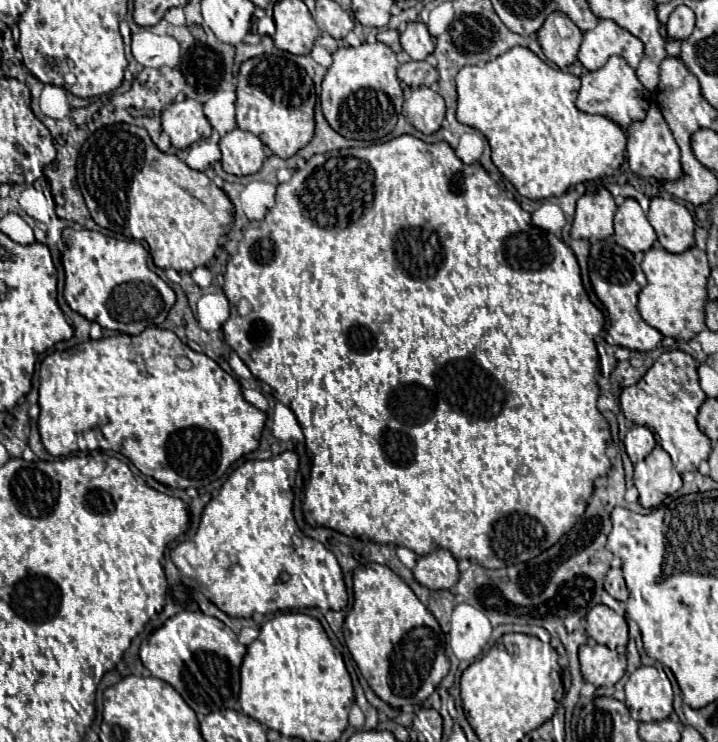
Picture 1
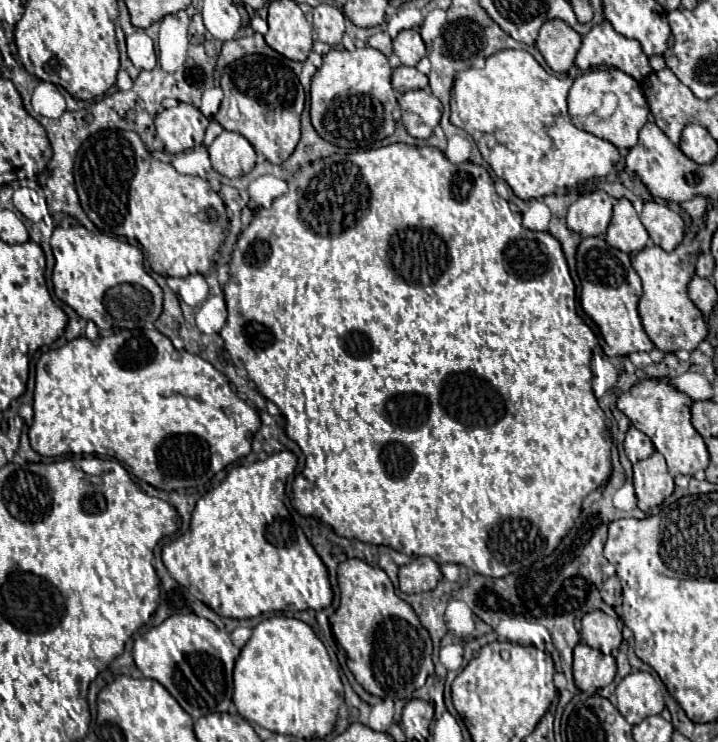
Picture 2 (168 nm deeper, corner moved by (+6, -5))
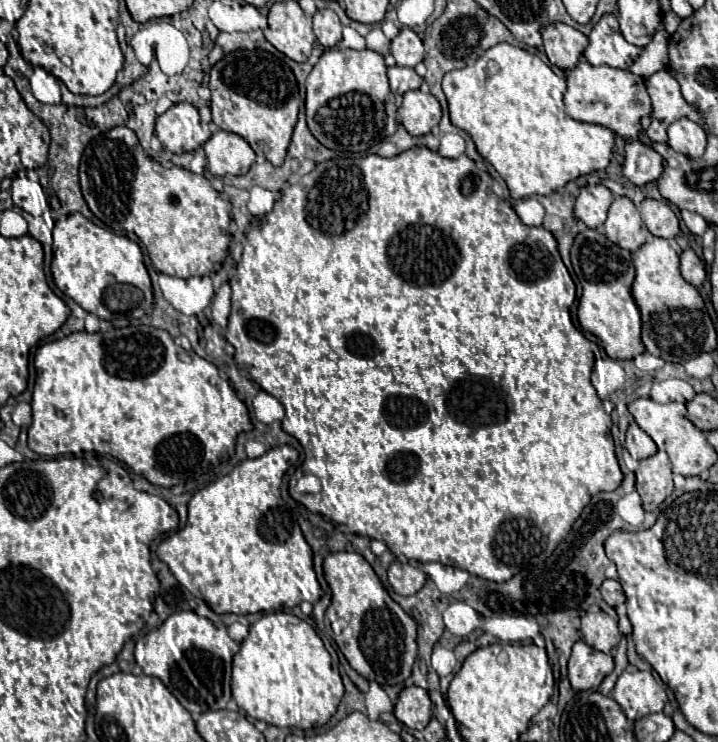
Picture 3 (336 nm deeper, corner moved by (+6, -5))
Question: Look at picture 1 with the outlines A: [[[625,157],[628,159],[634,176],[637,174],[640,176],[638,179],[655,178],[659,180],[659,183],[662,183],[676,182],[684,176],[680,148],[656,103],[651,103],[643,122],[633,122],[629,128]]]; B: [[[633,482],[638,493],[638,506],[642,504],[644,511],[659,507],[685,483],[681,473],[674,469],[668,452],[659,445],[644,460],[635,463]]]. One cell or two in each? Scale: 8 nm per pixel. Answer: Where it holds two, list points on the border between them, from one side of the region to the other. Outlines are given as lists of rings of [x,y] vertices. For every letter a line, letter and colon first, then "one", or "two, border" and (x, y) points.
A: one
B: one

